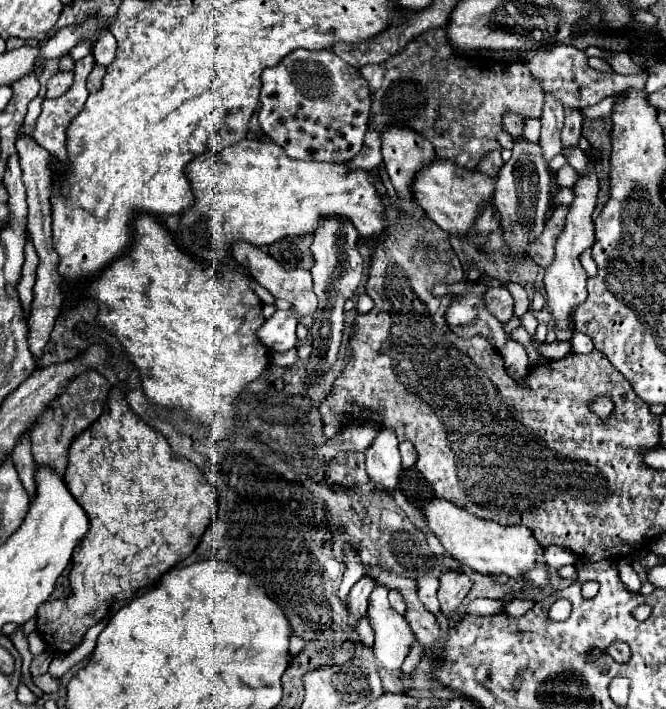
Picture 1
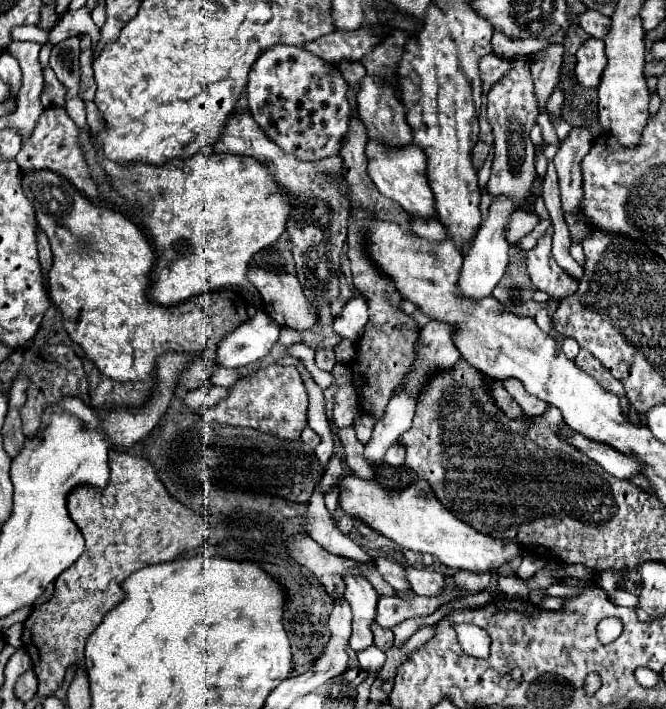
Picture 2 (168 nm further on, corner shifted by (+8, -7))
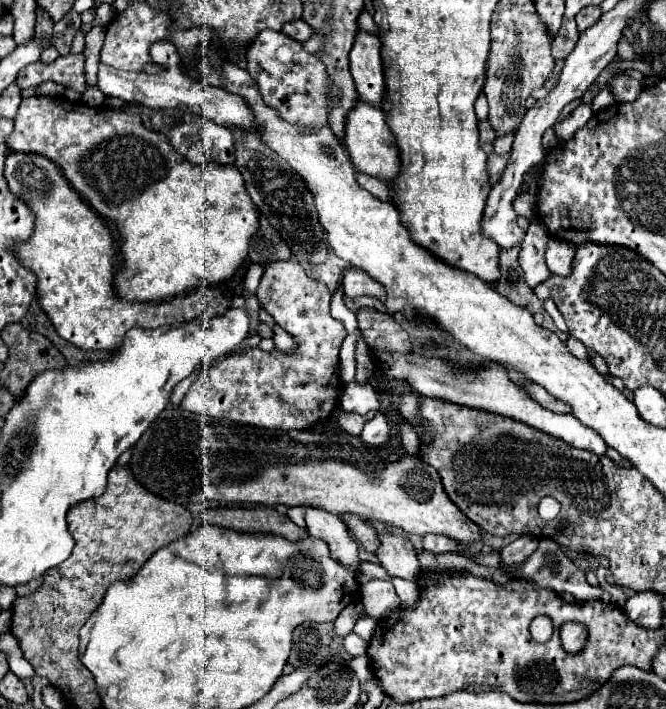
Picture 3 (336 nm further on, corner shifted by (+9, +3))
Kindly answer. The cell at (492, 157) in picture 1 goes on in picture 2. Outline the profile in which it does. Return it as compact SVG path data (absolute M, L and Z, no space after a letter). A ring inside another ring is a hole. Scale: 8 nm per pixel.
M480 141L476 143L476 147L474 147L474 151L472 151L472 165L474 165L476 171L484 165L484 161L486 161L486 157L488 157L488 149L490 149L490 145L480 143Z

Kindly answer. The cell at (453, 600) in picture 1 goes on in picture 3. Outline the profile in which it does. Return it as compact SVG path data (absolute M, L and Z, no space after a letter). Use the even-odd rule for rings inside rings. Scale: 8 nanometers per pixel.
M379 533L379 541L381 545L375 555L379 563L385 567L385 571L391 577L415 581L421 571L421 565L411 541L403 535L391 535L391 533Z

